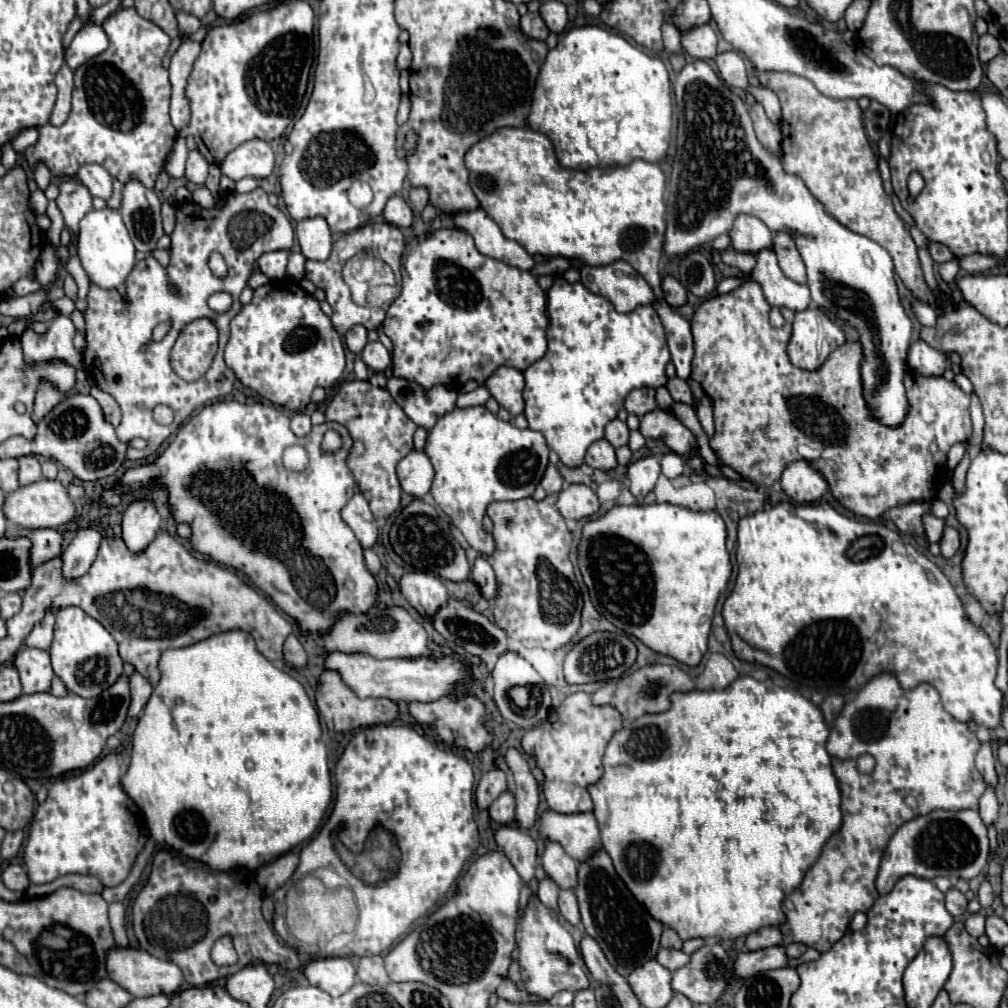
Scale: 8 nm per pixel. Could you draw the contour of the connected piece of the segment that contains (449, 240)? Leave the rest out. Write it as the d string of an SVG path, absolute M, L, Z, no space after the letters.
M439 229L427 233L419 245L409 251L403 263L403 289L387 311L383 331L393 341L393 375L407 381L415 381L429 389L433 385L447 385L461 389L469 379L477 383L501 365L515 367L519 371L533 365L547 351L547 315L545 315L545 291L537 285L531 271L505 265L477 251L473 237L463 229Z

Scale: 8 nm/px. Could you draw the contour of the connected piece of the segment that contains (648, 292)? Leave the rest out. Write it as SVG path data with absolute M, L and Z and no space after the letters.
M615 261L603 267L583 265L581 283L589 291L607 297L619 313L653 303L653 289L627 261Z

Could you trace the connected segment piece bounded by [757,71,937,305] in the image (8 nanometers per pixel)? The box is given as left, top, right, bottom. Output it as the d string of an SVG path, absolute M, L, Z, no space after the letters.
M757 73L761 85L777 93L783 119L783 167L787 173L799 175L807 189L825 205L825 211L851 231L877 241L889 251L895 271L905 287L921 301L935 305L937 297L931 293L923 279L917 257L917 245L905 229L903 221L893 209L891 197L883 189L875 155L869 147L863 111L855 99L825 97L809 79L793 73Z

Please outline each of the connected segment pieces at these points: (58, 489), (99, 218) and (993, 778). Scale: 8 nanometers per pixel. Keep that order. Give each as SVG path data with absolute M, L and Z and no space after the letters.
M41 479L35 481L33 485L25 485L19 487L17 491L9 493L5 497L5 505L3 505L3 513L7 517L7 521L25 527L25 529L43 529L43 527L59 527L69 523L75 517L75 505L67 495L67 489L59 483L59 481L49 481L49 479Z
M111 207L91 209L81 219L77 253L79 253L79 259L85 267L91 283L95 283L103 289L125 291L125 277L131 273L131 269L135 265L135 247L131 243L131 237L127 233L121 213L117 209L111 209Z
M983 743L977 753L977 769L983 775L987 787L995 789L997 787L997 771L995 771L995 757L993 757L989 743Z

